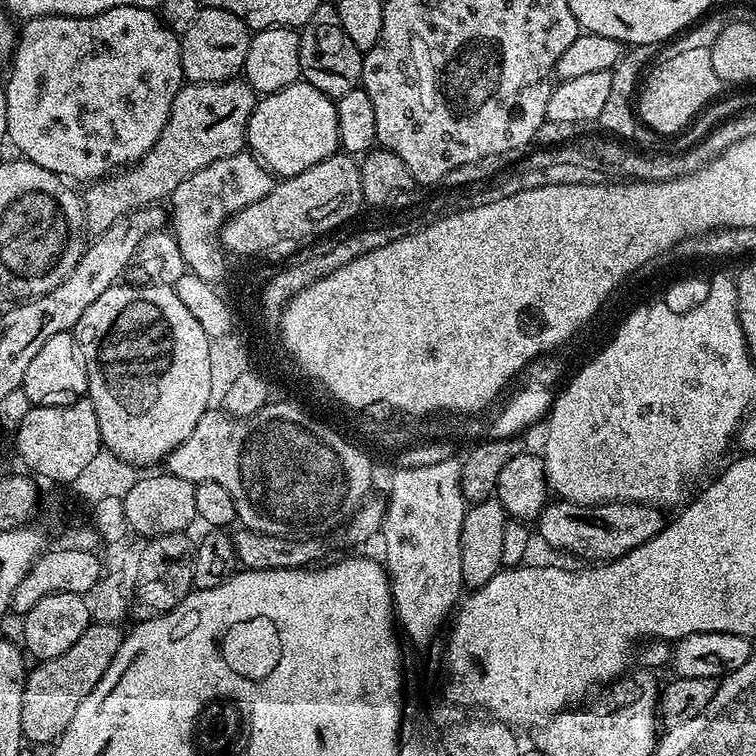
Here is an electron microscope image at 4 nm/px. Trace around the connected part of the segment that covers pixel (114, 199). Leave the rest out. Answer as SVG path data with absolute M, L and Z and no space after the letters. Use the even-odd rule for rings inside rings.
M243 78L223 80L217 84L185 83L170 106L170 114L166 118L166 126L162 126L162 134L158 134L158 142L150 146L150 150L137 164L133 164L115 174L105 176L103 180L89 183L82 192L84 201L84 223L87 231L99 234L110 230L118 218L130 214L134 210L144 208L147 204L160 204L171 197L173 190L190 174L202 170L202 166L210 166L210 162L218 162L218 158L226 158L230 154L245 151L248 138L250 114L256 109L258 93Z

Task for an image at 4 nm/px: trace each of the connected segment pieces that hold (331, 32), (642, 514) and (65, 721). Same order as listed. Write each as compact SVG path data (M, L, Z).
M321 2L318 10L310 14L310 22L306 22L299 33L298 58L303 83L314 86L322 94L333 98L361 87L364 53L358 50L358 46L354 46L354 42L350 42L346 30L342 30L342 18L338 18L335 3Z
M556 498L544 505L534 528L556 552L581 556L584 562L607 562L650 542L650 538L663 530L664 515L661 509L650 504L572 504Z
M91 623L78 642L66 650L66 654L58 654L58 658L39 661L36 669L29 671L24 677L24 693L22 694L22 730L24 740L29 745L53 745L70 726L70 718L86 694L102 682L102 674L110 670L110 662L114 662L114 654L118 654L118 646L122 646L124 632L117 624Z

